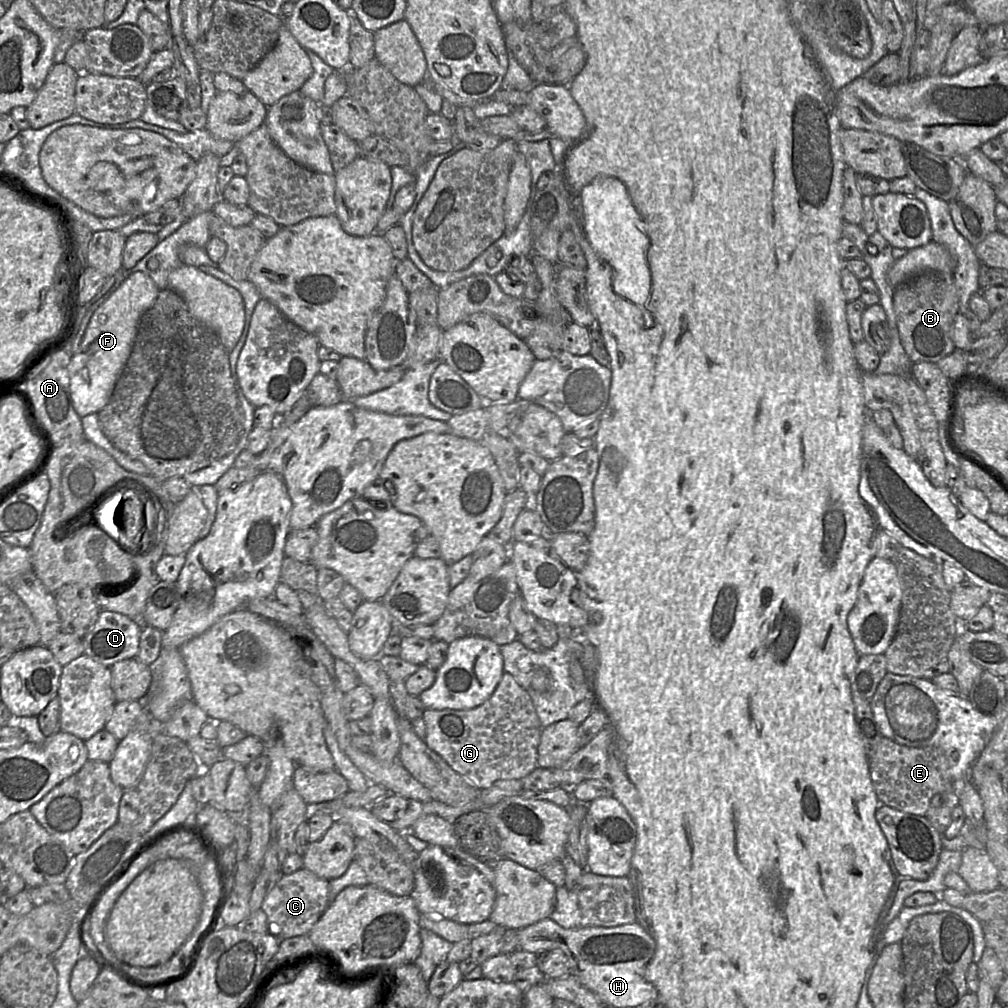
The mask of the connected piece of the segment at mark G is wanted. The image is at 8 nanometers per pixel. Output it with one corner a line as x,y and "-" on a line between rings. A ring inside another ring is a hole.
506,672
502,675
500,683
492,696
482,705
470,710
426,710
422,719
426,724
426,737
424,739
426,745
432,751
441,756
455,772
463,776
468,782
478,789
490,788
495,782
500,780
521,780
522,778
527,777
536,767
538,767
538,745
540,743
540,736
543,727
541,726
528,691
522,688
515,679

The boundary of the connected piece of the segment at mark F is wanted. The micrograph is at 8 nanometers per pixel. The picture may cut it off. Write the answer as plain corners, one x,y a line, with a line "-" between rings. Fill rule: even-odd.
143,272
120,277
107,292
107,299
94,311
77,352
68,365
70,394
80,418
98,413
109,401
131,354
142,315
154,304
159,288

